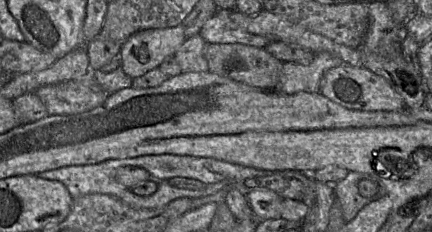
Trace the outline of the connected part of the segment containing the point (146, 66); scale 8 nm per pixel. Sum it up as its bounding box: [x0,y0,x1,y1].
[121,24,186,79]

